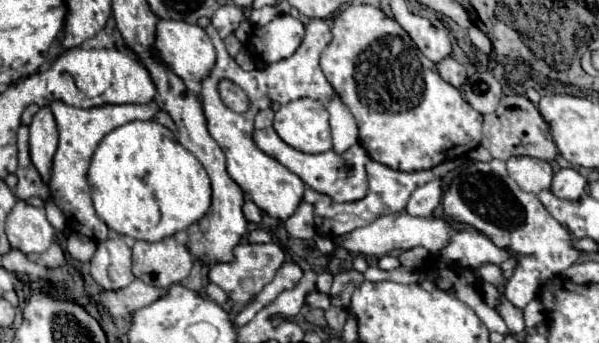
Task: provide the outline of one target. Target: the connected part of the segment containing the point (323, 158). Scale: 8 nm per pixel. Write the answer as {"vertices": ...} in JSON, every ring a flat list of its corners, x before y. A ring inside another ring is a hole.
{"vertices":[[273,127,267,129,255,129,253,131,253,141,255,145,275,157,281,165,285,165,289,171,293,171,305,185,309,185,311,189,329,195,335,203,351,203,351,201,359,201,369,193,369,185,367,185,367,173,365,173,365,165,371,159,367,155,367,151,355,143,353,147,349,147,343,155,335,153,335,151,325,151,325,153,317,153,317,155,307,155,303,151,297,151,293,147,289,147,277,133],[345,165,351,165,351,171,345,169]]}

